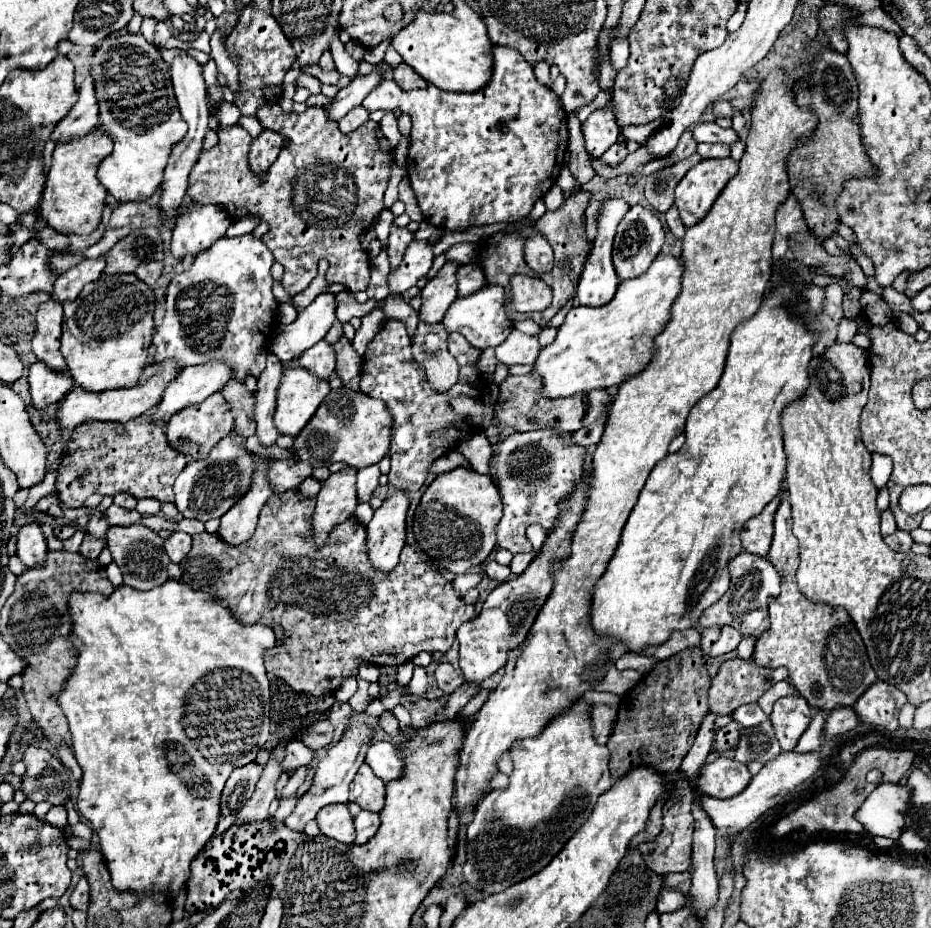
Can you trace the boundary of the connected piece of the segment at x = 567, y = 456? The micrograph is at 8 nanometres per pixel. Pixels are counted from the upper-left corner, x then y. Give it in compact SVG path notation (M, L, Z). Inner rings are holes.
M539 429L529 433L515 433L509 437L503 437L497 445L497 455L493 455L493 471L499 477L499 493L503 499L503 519L497 525L497 543L501 549L515 553L531 553L531 541L525 535L525 529L533 523L539 523L543 527L553 527L559 515L559 501L571 495L575 485L581 481L583 475L583 463L587 459L587 449L573 445L569 433L559 433L553 429Z

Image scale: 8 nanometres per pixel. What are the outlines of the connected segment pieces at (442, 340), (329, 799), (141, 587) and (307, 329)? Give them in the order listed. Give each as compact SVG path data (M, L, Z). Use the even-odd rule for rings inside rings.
M419 321L413 335L413 355L415 361L425 367L427 379L437 391L449 391L459 379L459 365L447 351L447 331L443 323L427 325Z
M355 719L355 721L349 723L349 727L345 729L345 733L341 737L341 741L329 749L325 759L319 761L311 789L301 797L299 805L285 819L285 825L289 829L303 831L303 827L309 821L315 819L315 815L319 813L321 807L331 805L331 803L347 803L349 801L349 783L353 781L353 777L359 771L359 767L365 763L365 751L367 751L367 745L369 745L369 741L373 737L375 737L375 729L371 725L367 725L363 719Z
M131 525L131 527L109 527L107 531L109 539L109 551L113 553L113 561L119 565L123 573L123 583L137 589L137 591L149 591L157 585L163 585L167 577L167 565L169 557L163 549L163 539L147 529L145 525Z
M321 293L309 307L299 311L297 319L291 325L279 325L279 329L275 331L275 337L271 337L271 353L275 353L283 365L289 365L291 361L299 359L303 351L319 343L331 329L333 321L335 321L335 295Z

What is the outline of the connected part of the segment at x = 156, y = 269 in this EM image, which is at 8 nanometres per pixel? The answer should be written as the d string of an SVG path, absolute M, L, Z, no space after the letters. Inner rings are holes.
M151 261L151 263L147 263L147 265L143 265L143 267L139 267L139 269L135 271L135 275L137 275L141 281L145 281L147 285L155 285L155 281L161 277L161 273L163 273L163 263L161 263L161 261L159 261L159 263Z

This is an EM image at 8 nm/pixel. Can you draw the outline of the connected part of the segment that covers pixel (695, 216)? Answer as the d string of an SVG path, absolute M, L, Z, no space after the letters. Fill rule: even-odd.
M703 159L679 181L675 189L675 207L685 227L697 225L711 209L727 181L737 173L739 163L727 159Z

